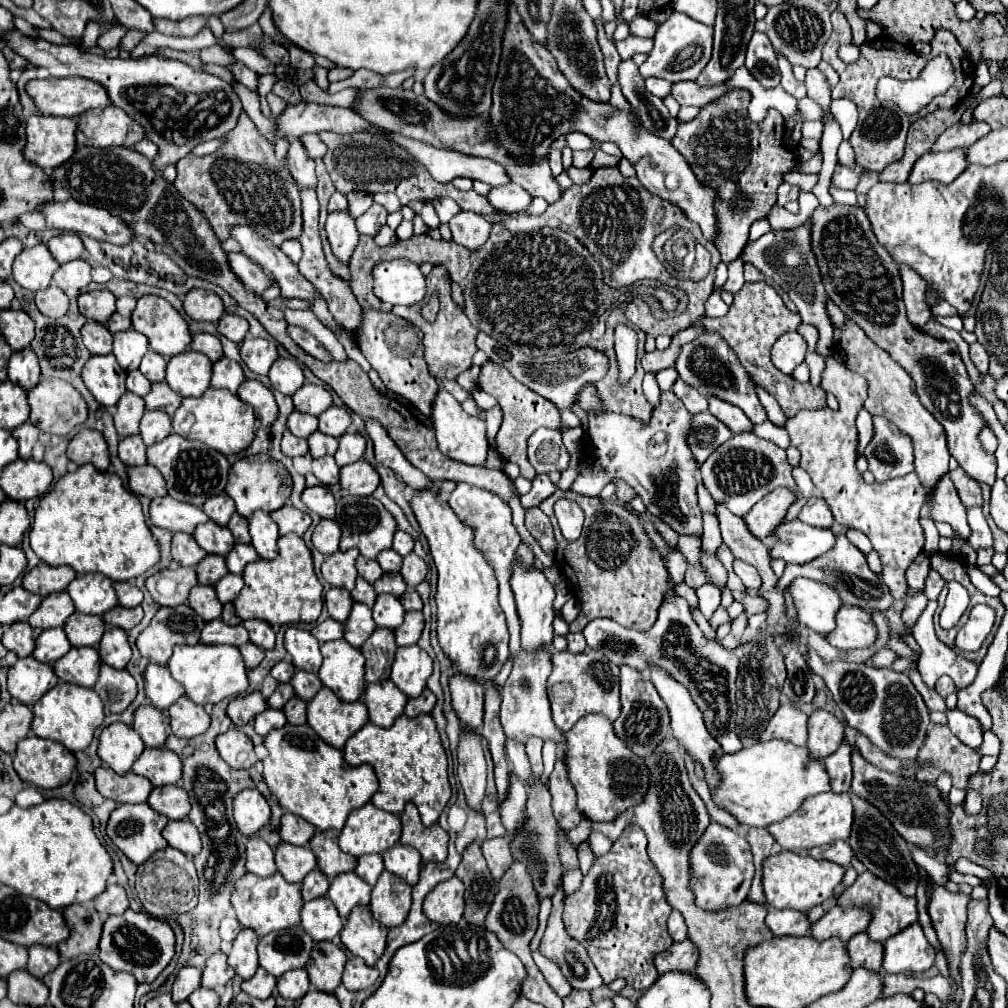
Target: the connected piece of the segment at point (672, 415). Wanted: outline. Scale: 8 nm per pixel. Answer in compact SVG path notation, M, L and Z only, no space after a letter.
M585 385L577 397L579 405L589 411L589 437L597 449L599 459L595 459L593 467L579 471L571 489L583 495L599 495L609 479L623 479L639 493L649 513L663 519L679 535L697 535L701 539L703 521L695 491L697 461L693 459L685 439L691 413L685 409L681 399L677 399L673 391L663 391L659 407L653 411L651 421L645 425L627 415L607 411L599 415L597 411L603 405L595 395L593 385Z

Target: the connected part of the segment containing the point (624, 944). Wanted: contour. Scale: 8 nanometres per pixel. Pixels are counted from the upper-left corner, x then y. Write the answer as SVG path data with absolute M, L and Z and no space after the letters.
M627 825L621 837L613 843L611 851L601 857L595 857L589 873L583 875L581 887L575 893L565 895L563 903L565 903L563 923L567 927L567 933L571 933L573 939L583 943L605 983L611 983L613 979L621 977L633 989L645 991L657 981L659 973L655 971L653 957L673 945L667 933L667 917L671 913L671 907L665 899L661 877L657 869L651 865L651 859L647 855L647 837L641 827Z

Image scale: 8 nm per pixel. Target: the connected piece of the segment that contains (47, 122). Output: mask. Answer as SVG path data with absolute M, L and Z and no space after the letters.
M33 115L27 119L27 143L23 155L45 173L63 165L77 149L77 119Z

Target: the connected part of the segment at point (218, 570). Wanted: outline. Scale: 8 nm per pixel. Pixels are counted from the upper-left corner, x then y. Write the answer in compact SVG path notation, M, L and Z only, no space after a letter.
M207 555L197 567L197 577L201 585L215 585L221 577L225 577L227 565L225 565L225 557L223 555Z

